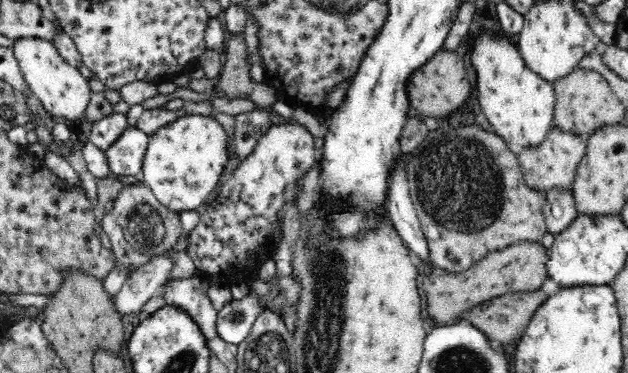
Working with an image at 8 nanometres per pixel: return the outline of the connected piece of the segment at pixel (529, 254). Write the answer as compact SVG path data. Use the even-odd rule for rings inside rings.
M525 240L525 242L514 243L508 248L491 252L489 256L480 258L477 264L473 263L469 270L463 272L450 273L434 267L431 274L424 277L423 283L429 314L437 320L437 326L454 324L469 308L477 304L507 293L541 290L549 278L546 267L549 258L548 249L541 241Z

